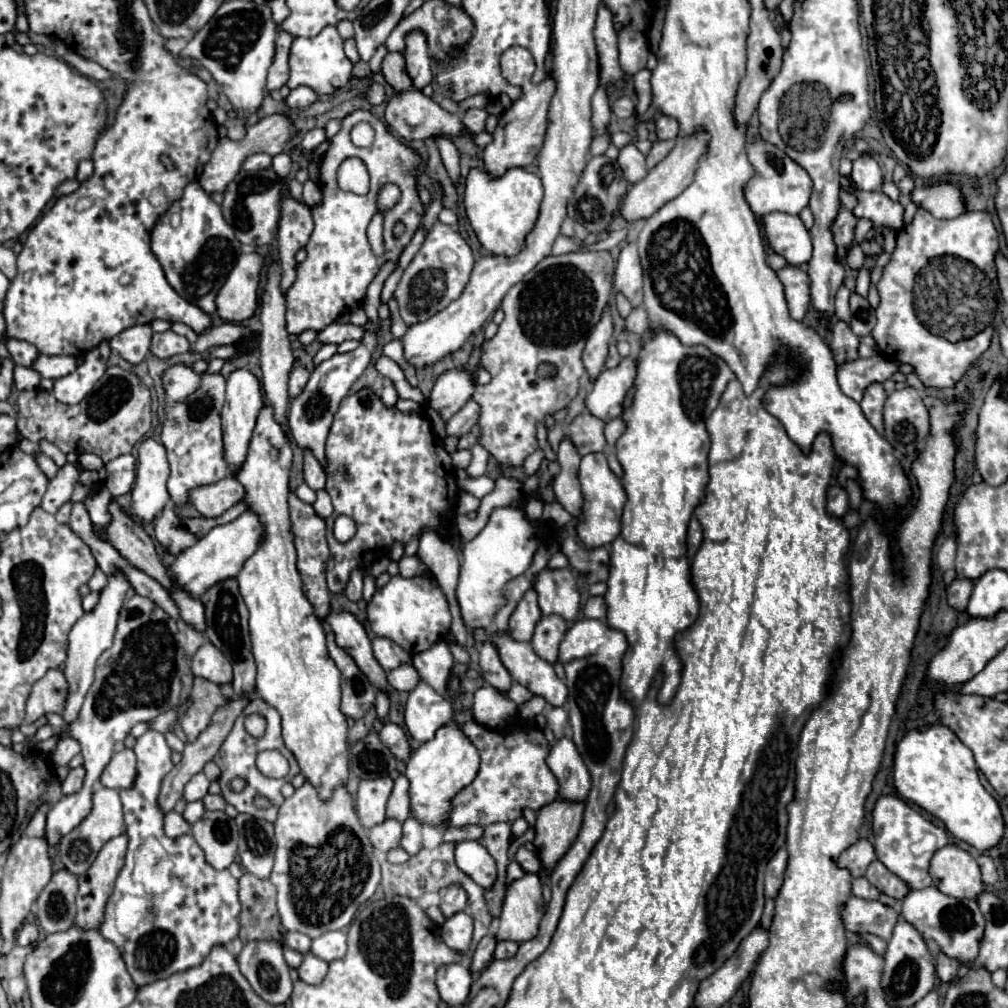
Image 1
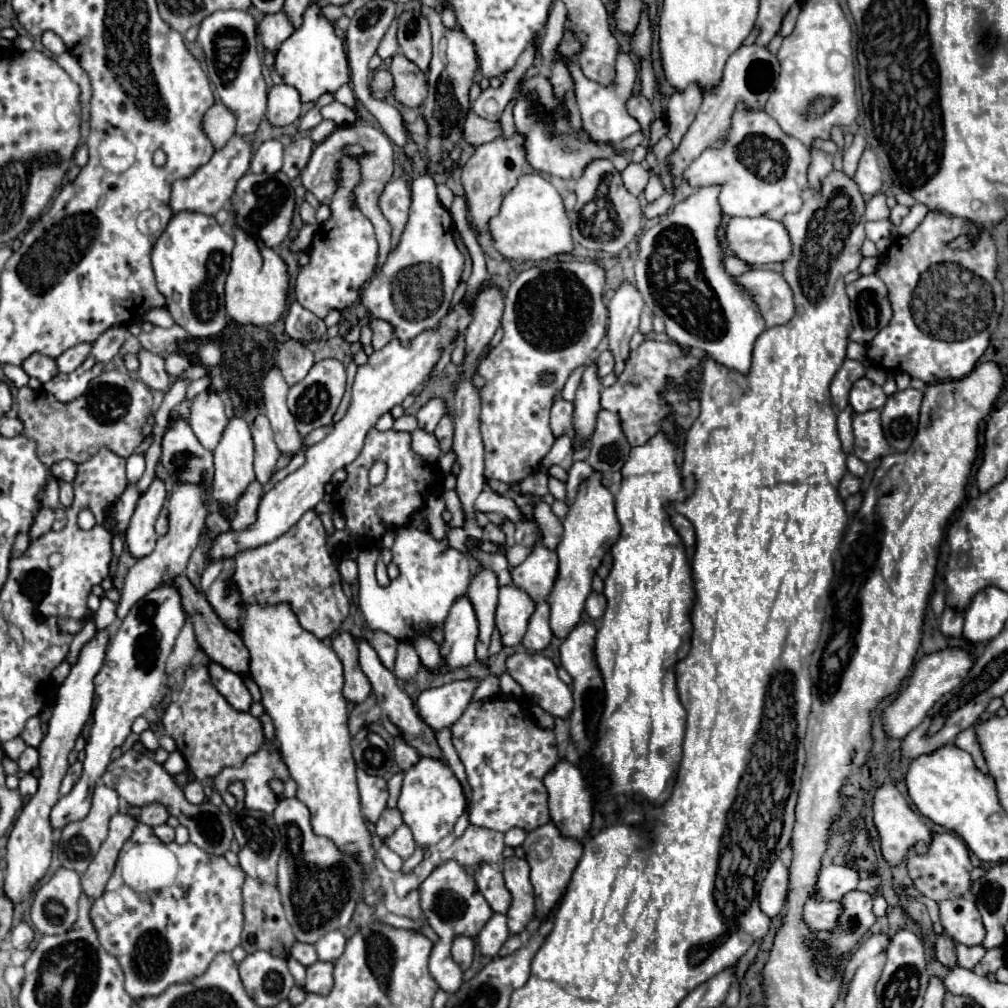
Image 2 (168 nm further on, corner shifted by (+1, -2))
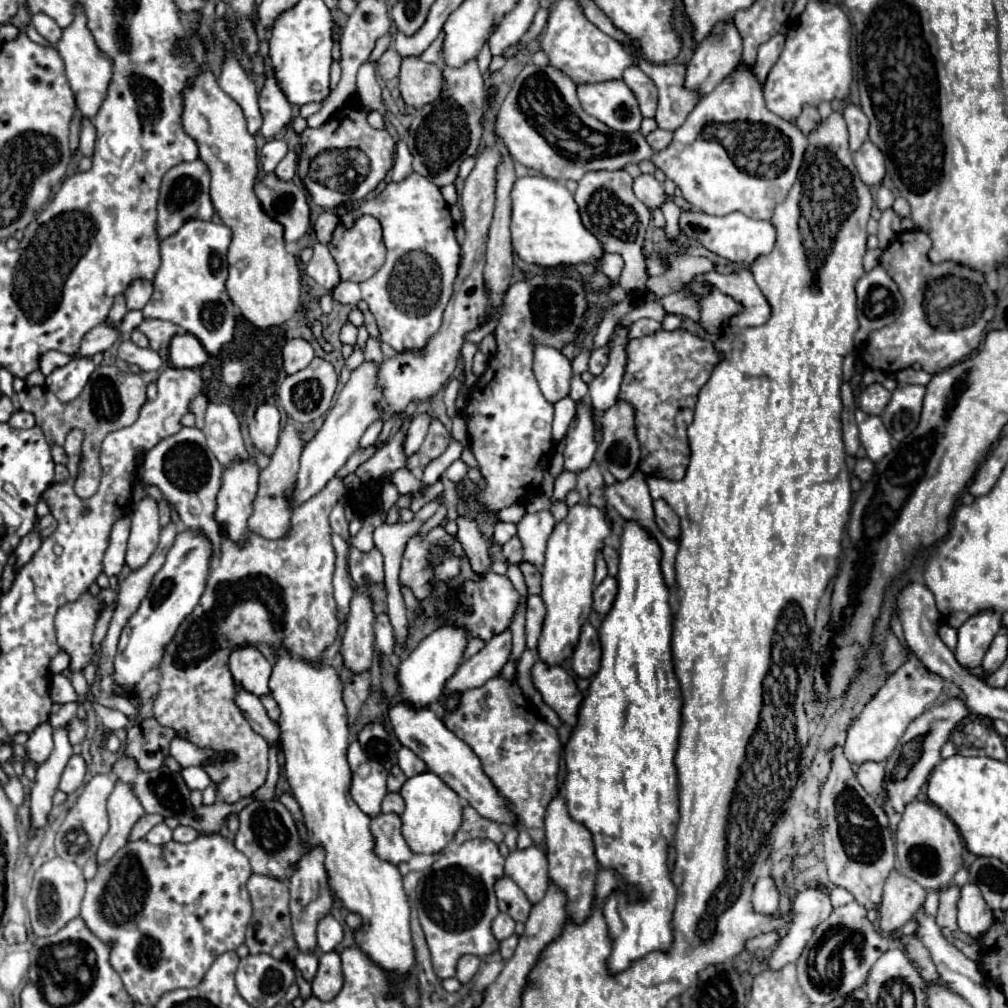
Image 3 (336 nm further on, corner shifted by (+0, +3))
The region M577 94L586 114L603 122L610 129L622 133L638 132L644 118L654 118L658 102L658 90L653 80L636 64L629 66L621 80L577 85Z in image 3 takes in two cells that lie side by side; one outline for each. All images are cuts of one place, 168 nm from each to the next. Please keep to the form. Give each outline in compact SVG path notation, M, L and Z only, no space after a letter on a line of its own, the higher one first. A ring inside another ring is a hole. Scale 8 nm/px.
M636 64L629 66L624 71L622 80L625 81L625 85L631 89L635 99L637 99L641 115L644 118L654 118L657 109L658 90L653 80Z
M624 80L577 85L577 94L586 114L622 133L638 132L644 116L637 99Z

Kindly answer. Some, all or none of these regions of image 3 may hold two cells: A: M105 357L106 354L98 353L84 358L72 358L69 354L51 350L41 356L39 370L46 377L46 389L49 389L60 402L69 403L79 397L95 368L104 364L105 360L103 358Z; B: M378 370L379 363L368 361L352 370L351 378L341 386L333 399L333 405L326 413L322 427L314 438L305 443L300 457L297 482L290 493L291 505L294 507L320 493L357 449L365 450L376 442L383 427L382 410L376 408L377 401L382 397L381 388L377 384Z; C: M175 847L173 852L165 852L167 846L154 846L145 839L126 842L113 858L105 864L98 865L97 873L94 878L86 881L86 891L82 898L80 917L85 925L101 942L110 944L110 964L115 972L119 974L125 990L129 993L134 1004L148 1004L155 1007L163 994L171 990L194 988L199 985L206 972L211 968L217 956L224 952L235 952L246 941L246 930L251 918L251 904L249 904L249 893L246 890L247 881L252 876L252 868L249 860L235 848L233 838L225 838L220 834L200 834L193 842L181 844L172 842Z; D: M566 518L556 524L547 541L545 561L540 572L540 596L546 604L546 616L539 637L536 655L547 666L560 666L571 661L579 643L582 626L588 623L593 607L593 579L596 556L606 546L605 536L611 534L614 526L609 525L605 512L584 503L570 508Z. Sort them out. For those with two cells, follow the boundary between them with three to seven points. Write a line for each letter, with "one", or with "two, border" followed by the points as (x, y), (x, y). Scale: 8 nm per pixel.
A: two, border (72, 358), (58, 367), (45, 376)
B: two, border (381, 419), (375, 420), (363, 432), (358, 442), (358, 448)
C: one
D: one

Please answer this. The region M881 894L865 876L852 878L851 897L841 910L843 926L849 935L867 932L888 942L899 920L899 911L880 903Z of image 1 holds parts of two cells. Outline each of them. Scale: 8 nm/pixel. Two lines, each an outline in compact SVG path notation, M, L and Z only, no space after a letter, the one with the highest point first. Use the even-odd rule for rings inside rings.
M863 876L852 878L851 894L853 894L854 897L860 897L867 901L876 901L879 900L879 896L882 893Z
M851 894L843 904L841 918L849 935L867 932L888 942L899 920L899 911L886 907L878 900L867 901Z

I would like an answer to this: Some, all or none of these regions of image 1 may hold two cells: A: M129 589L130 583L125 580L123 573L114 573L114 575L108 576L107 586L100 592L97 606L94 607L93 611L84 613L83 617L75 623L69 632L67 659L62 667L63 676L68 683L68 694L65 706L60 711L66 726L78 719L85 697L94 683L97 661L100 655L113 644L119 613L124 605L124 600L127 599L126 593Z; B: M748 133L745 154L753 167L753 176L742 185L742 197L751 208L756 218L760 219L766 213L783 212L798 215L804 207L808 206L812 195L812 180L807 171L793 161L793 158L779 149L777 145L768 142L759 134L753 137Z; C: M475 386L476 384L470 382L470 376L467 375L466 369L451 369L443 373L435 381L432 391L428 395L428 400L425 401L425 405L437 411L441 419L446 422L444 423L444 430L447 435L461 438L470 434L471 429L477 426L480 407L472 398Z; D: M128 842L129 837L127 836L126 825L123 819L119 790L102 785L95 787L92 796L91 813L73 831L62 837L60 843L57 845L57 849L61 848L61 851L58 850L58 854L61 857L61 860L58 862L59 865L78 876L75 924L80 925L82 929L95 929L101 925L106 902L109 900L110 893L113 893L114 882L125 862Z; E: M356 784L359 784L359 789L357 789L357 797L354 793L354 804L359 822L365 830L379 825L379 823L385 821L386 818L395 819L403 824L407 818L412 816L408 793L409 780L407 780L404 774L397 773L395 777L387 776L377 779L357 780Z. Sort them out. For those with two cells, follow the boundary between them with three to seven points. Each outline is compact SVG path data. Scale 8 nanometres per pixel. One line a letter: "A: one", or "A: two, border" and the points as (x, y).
A: one
B: one
C: two, border (471, 398), (458, 409), (446, 422)
D: two, border (125, 832), (123, 831), (113, 836), (98, 851), (88, 868), (77, 875)
E: two, border (394, 777), (386, 802), (386, 817)

